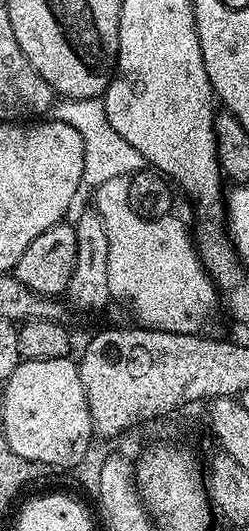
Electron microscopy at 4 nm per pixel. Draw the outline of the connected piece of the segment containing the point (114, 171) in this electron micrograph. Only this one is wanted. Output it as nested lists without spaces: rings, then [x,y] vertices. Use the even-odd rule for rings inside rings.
[[[102,98],[70,99],[60,102],[57,107],[57,117],[67,125],[72,125],[81,136],[85,146],[85,169],[83,175],[86,180],[91,179],[92,186],[99,186],[113,177],[130,177],[139,171],[146,170],[147,162],[143,154],[121,137],[117,129],[113,128],[108,119]]]

